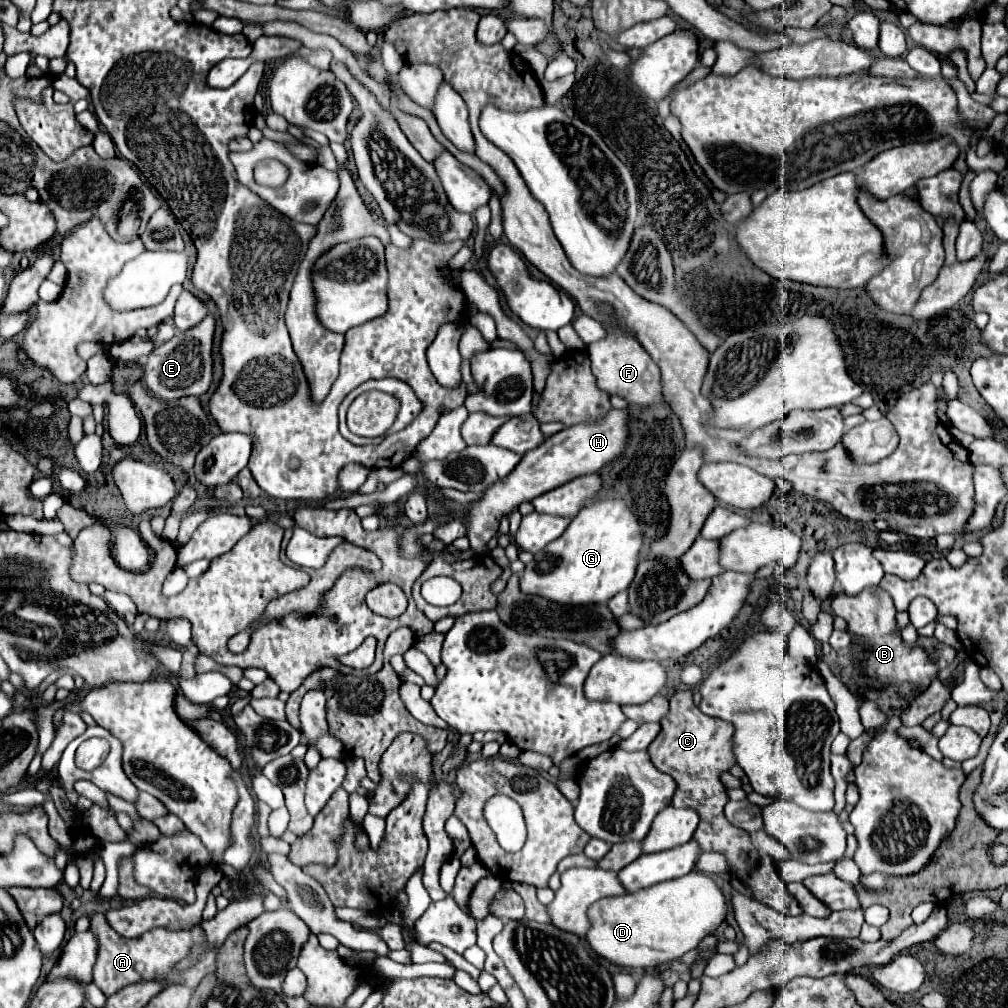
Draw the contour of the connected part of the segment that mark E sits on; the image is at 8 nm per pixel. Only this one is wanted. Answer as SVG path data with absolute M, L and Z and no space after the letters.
M207 314L197 326L175 334L169 342L157 346L145 364L145 384L147 388L163 398L173 400L181 396L203 396L213 382L213 336L215 336L215 316Z

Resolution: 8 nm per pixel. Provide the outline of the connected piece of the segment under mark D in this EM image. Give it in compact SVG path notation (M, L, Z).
M695 870L695 872L689 872L687 876L659 882L645 890L627 892L623 896L603 898L595 902L595 906L591 906L589 910L591 930L587 932L587 942L599 956L607 958L613 964L619 964L627 970L629 968L645 970L645 968L655 968L673 958L681 958L685 952L697 948L707 934L713 934L719 928L725 916L727 916L727 898L723 896L721 888L713 882L711 876Z

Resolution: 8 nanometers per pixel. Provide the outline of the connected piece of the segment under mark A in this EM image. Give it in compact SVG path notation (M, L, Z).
M95 914L95 916L91 916L91 930L95 930L95 934L99 934L99 958L97 958L97 964L93 970L93 984L105 996L115 994L129 984L135 984L141 980L151 980L151 978L161 978L163 982L167 982L167 986L187 984L187 986L195 988L201 982L201 978L215 968L217 954L211 954L211 958L203 958L203 962L199 962L199 966L195 970L177 972L174 968L175 962L179 962L179 958L185 958L187 950L191 950L191 946L195 946L195 942L203 942L203 934L199 934L199 926L195 926L195 930L179 930L179 932L149 930L147 934L143 934L143 938L125 940L109 926L109 922L105 920L103 914Z

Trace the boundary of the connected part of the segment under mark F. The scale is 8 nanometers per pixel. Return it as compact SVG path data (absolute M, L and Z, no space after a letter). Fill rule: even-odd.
M607 330L607 338L603 342L595 342L589 346L591 370L597 378L597 388L625 398L629 404L637 406L657 406L665 404L661 372L645 354L645 350L635 342L635 338L627 338L627 334L619 334L619 330Z

